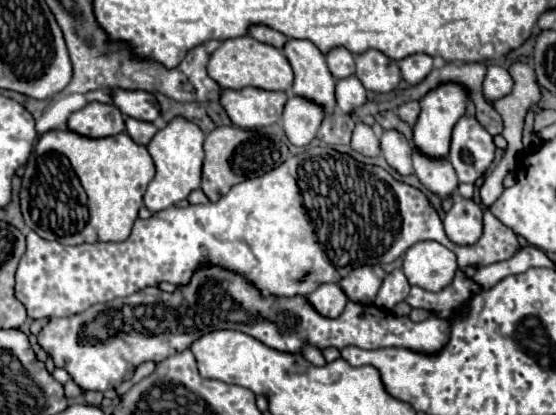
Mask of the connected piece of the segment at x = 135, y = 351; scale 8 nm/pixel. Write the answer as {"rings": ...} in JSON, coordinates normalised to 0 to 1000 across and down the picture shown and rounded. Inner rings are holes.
{"rings":[[[372,641],[347,660],[340,689],[326,689],[311,708],[286,694],[261,694],[225,718],[171,733],[124,766],[92,766],[67,814],[74,839],[95,863],[99,882],[121,892],[146,940],[189,945],[192,935],[210,935],[218,920],[232,916],[250,877],[264,867],[290,872],[336,843],[365,805],[397,790],[430,795],[491,843],[520,853],[541,853],[549,829],[574,843],[592,834],[610,843],[621,834],[642,834],[656,843],[728,839],[754,853],[786,853],[808,819],[815,766],[833,766],[840,752],[844,737],[833,733],[833,742],[815,747],[811,766],[779,757],[761,776],[739,776],[732,761],[710,761],[671,733],[653,737],[628,728],[617,757],[595,771],[567,752],[545,713],[469,713],[437,665],[390,641]]]}

